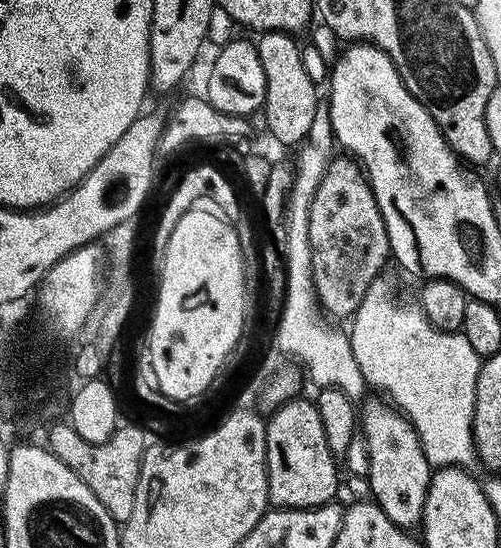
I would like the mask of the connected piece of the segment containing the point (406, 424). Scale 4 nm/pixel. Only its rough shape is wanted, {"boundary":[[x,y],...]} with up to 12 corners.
{"boundary":[[360,408],[370,493],[417,529],[431,459],[413,421]]}

